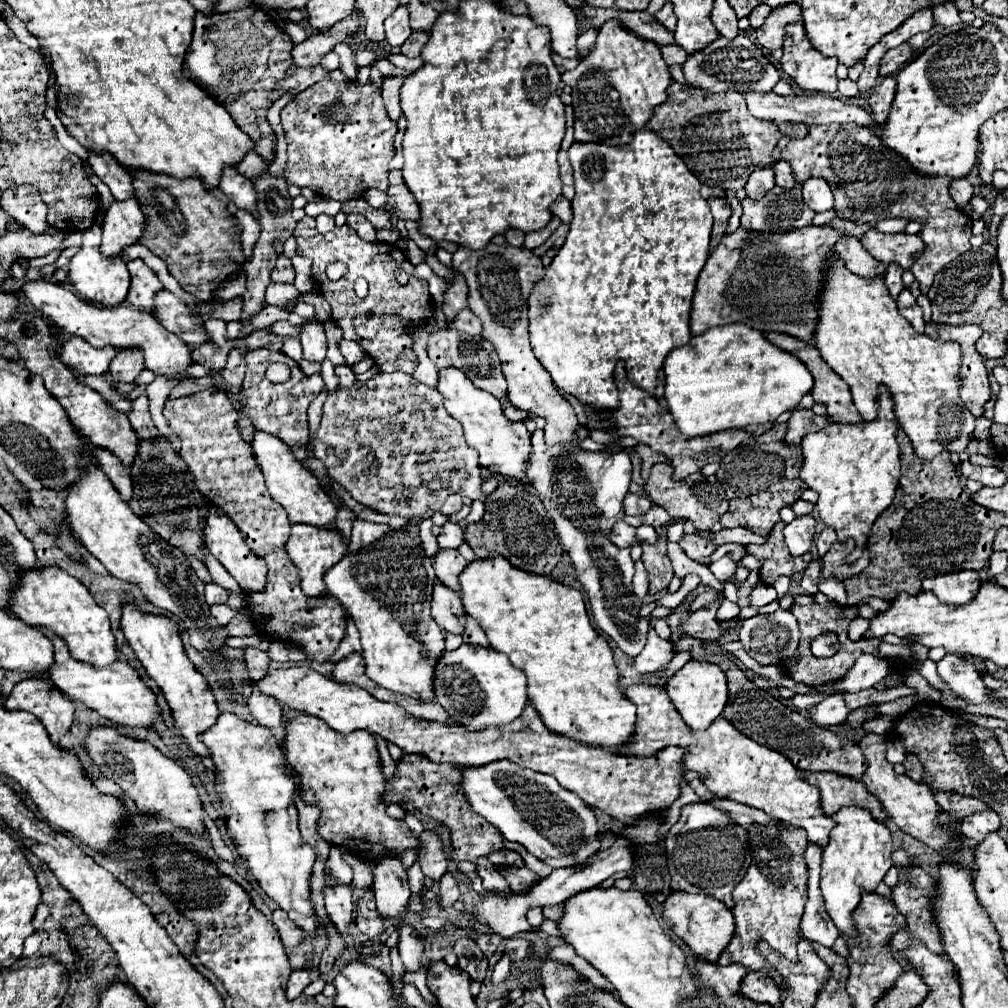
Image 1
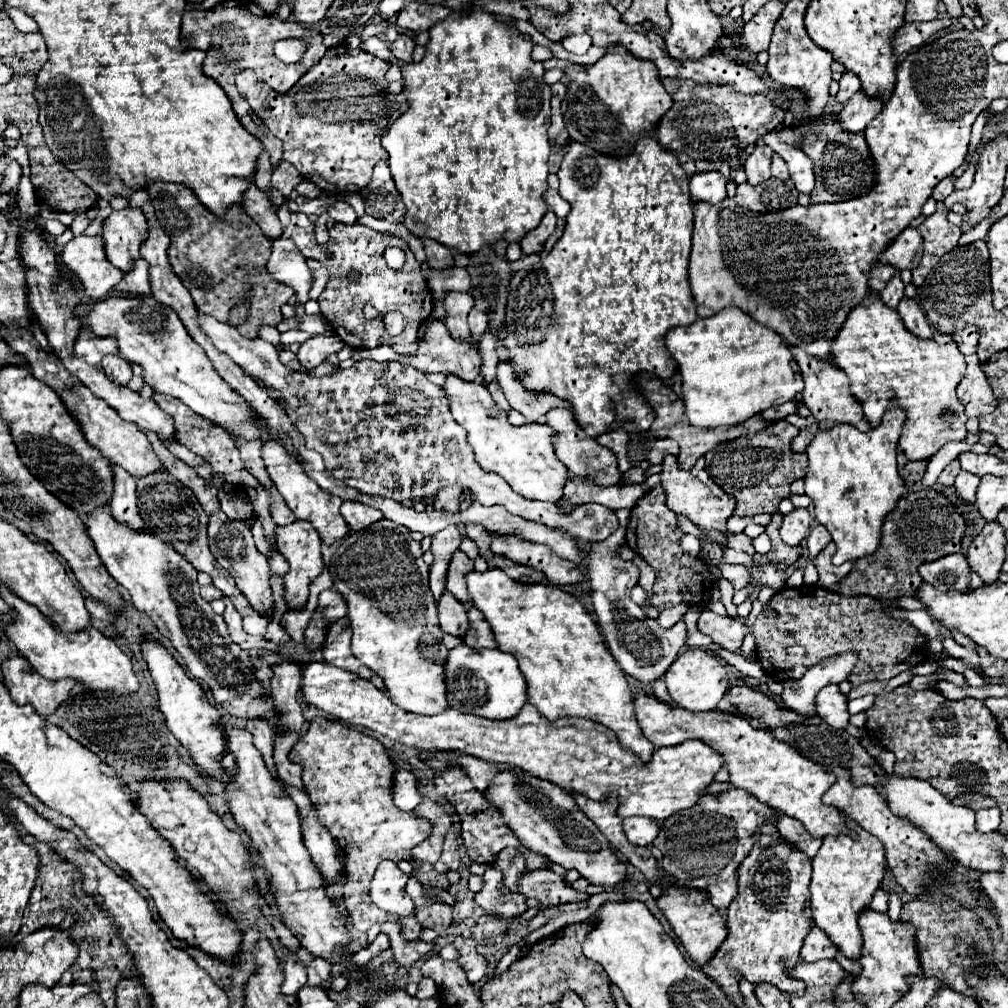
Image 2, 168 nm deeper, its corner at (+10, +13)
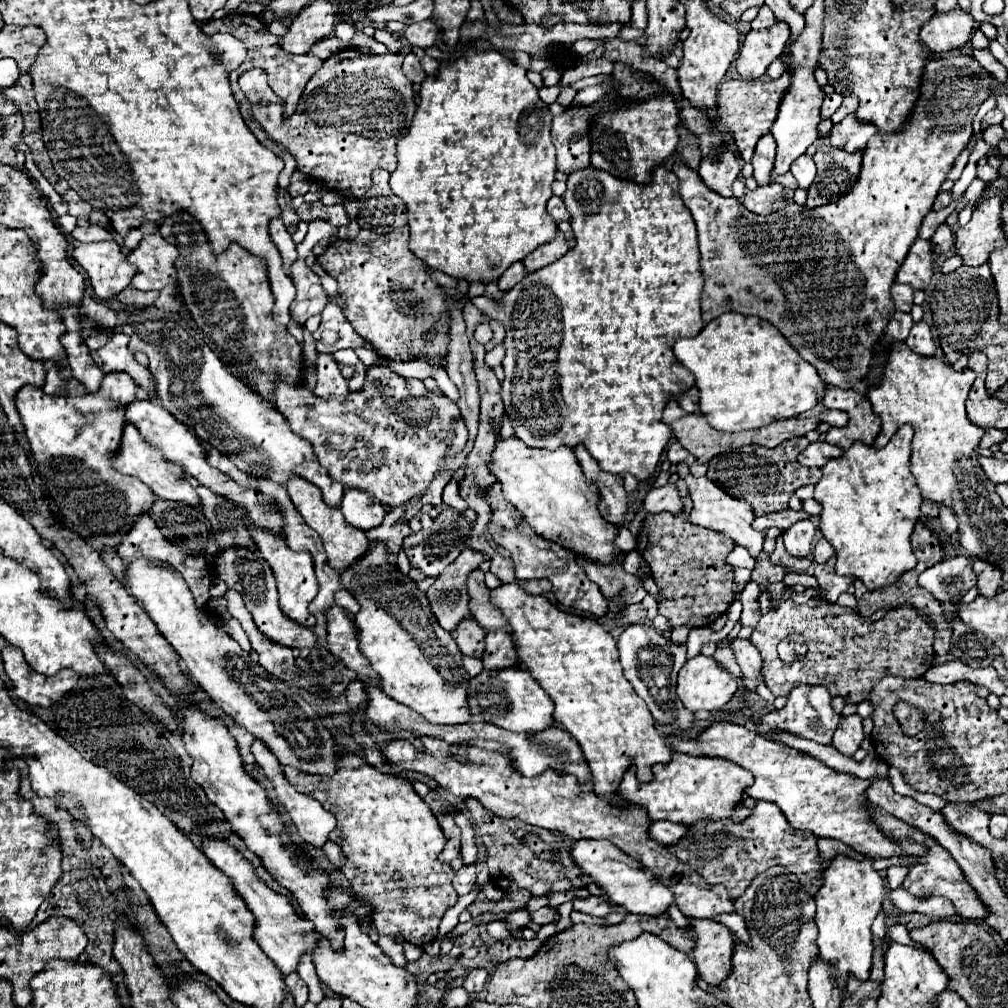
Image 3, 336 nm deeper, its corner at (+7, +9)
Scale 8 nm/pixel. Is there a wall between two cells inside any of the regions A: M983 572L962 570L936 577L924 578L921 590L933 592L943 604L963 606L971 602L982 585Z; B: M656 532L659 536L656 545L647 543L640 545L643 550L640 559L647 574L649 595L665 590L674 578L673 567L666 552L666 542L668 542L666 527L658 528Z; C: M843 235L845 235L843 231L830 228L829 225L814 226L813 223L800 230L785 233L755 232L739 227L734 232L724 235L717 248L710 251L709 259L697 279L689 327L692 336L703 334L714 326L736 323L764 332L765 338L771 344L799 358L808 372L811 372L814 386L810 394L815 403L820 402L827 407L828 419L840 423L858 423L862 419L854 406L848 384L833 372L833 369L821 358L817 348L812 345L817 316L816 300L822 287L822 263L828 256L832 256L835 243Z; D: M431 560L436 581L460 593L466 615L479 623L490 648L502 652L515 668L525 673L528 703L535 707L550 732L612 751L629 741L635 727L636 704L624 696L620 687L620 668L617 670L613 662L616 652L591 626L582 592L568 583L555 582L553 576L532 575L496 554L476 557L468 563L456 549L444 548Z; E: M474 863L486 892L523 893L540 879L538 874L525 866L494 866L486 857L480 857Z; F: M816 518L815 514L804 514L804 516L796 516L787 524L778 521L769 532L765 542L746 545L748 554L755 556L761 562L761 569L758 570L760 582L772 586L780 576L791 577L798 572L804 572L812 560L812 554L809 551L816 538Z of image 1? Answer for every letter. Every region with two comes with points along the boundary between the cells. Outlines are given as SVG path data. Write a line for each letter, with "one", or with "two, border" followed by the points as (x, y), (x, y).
A: one
B: one
C: two, border (764, 333), (771, 330), (789, 333), (811, 345)
D: two, border (468, 563), (457, 576), (460, 592)
E: two, border (496, 866), (497, 871), (507, 882), (511, 890)
F: two, border (785, 524), (781, 530), (787, 549), (796, 556), (806, 551), (808, 552)

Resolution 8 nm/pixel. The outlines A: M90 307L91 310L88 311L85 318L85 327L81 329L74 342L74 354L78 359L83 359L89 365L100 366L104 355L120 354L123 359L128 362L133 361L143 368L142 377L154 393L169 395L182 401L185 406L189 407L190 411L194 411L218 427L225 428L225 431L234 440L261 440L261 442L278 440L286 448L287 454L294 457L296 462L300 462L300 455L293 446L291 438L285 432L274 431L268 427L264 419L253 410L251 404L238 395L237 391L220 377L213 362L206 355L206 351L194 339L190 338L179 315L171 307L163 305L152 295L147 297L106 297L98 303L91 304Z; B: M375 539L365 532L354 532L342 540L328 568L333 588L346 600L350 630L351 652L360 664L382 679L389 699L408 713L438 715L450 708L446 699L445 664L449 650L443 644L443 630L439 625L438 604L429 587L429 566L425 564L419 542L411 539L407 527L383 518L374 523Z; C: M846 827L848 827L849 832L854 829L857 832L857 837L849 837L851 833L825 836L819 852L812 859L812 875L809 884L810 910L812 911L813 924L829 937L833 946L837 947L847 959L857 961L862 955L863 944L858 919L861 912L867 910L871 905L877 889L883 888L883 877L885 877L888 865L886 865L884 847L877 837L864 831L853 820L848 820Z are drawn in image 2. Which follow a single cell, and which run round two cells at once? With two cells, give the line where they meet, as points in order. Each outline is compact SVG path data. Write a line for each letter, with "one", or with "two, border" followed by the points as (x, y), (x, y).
A: two, border (85, 327), (100, 336), (112, 335), (117, 341), (119, 353)
B: one
C: one

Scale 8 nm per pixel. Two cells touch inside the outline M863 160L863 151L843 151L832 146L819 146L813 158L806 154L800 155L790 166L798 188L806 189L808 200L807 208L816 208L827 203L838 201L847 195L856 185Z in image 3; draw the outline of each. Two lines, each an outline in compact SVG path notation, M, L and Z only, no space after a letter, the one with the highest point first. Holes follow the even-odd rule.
M819 146L813 160L817 174L807 190L807 208L838 201L847 195L859 178L863 151L843 151L832 146Z
M802 154L794 160L789 170L794 175L798 188L806 190L810 188L817 174L817 167L813 158L806 154Z

